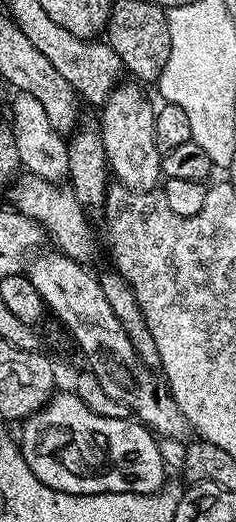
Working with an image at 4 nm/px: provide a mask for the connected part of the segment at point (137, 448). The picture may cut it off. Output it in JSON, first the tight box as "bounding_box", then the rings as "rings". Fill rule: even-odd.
{"bounding_box":[18,391,165,495],"rings":[[[74,391],[57,392],[43,409],[25,417],[19,426],[18,444],[24,461],[54,491],[70,495],[94,495],[95,493],[158,493],[165,484],[164,453],[157,434],[136,419],[110,418],[98,415],[82,403]]]}

